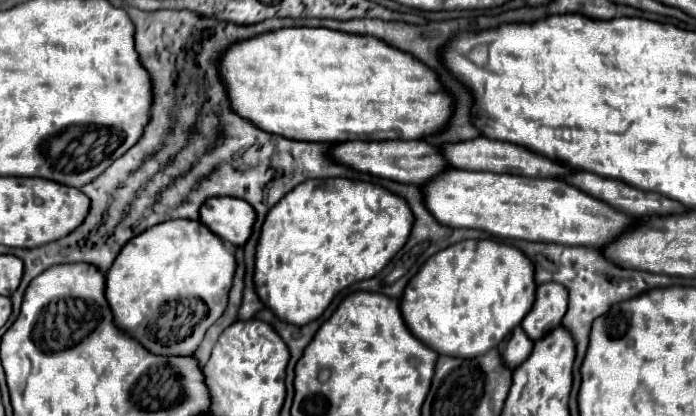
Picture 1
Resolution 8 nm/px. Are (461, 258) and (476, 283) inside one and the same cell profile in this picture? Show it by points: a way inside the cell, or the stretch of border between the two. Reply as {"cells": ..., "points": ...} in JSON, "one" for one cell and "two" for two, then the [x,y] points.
{"cells":"one","points":[[462,273]]}

